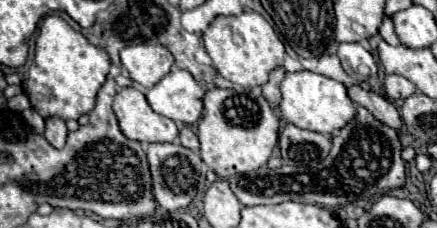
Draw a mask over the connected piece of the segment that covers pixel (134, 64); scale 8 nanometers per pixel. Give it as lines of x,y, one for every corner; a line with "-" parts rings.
136,44
120,52
122,66
130,78
146,88
152,88
174,66
174,56
162,44

